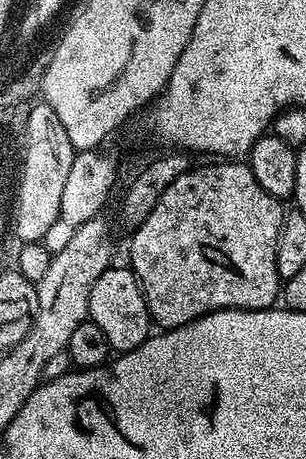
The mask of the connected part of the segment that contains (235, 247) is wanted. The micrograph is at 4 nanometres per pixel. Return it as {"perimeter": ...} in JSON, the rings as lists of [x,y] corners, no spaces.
{"perimeter":[[[208,162],[205,168],[189,167],[170,186],[166,186],[166,194],[158,198],[158,206],[150,210],[150,218],[142,222],[131,233],[132,236],[132,261],[130,267],[140,280],[140,289],[144,291],[144,297],[148,303],[148,314],[161,329],[180,328],[184,324],[189,324],[191,320],[196,320],[200,316],[205,316],[208,312],[221,312],[224,308],[270,308],[277,303],[282,292],[282,281],[276,269],[276,247],[278,246],[278,234],[282,230],[284,221],[285,205],[276,197],[272,196],[262,186],[258,186],[258,178],[254,178],[252,169],[244,162]]]}

